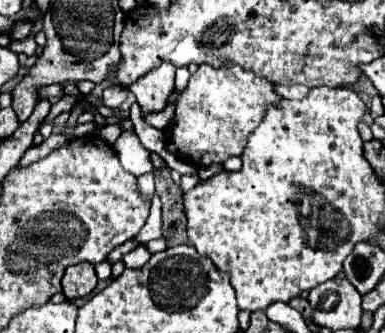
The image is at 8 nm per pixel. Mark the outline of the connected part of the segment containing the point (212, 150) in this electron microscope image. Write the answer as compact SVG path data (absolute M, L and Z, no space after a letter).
M200 64L200 68L190 76L186 90L182 92L174 90L168 96L168 102L174 104L174 124L168 132L170 140L166 140L166 150L184 162L190 162L194 166L200 164L200 168L206 168L210 164L224 164L232 156L242 156L244 144L248 136L258 128L260 120L264 120L264 112L268 112L270 106L280 104L280 100L284 98L274 90L274 84L256 76L254 72L242 70L240 66L234 64L232 66L226 64L222 68Z

